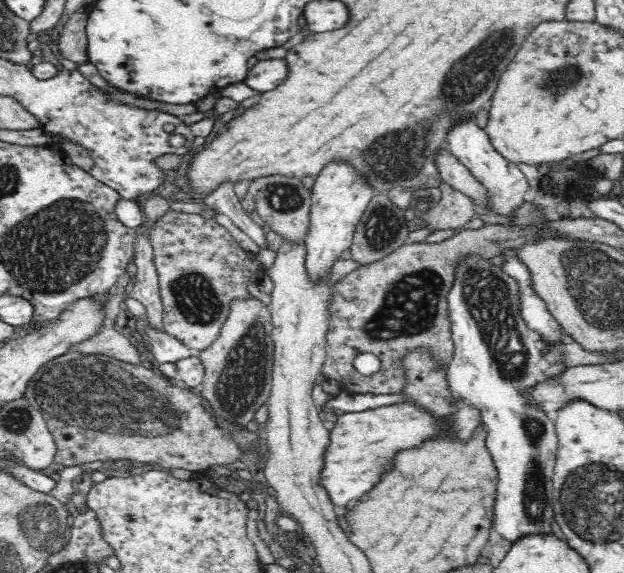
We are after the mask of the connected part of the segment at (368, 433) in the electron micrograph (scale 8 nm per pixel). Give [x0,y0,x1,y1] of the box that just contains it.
[322,400,482,506]

